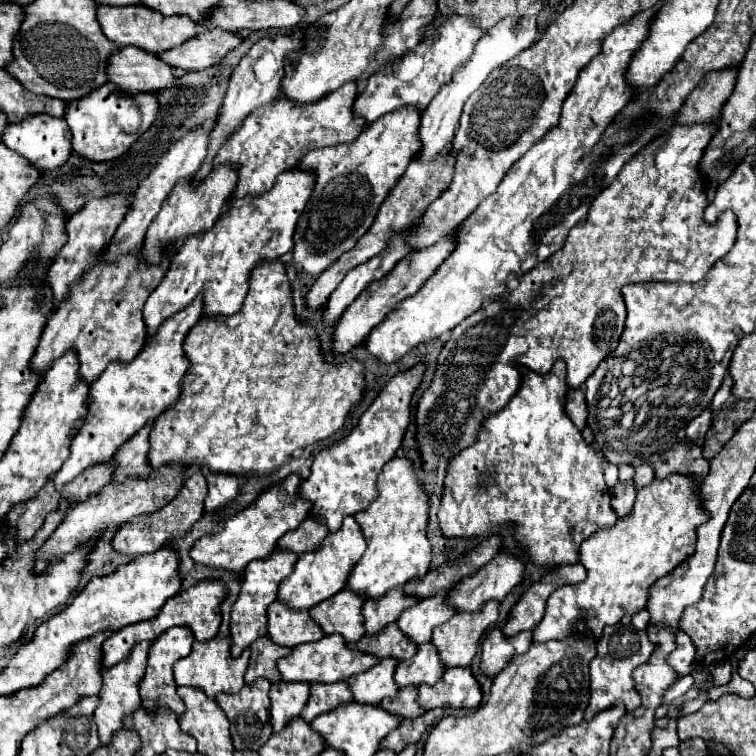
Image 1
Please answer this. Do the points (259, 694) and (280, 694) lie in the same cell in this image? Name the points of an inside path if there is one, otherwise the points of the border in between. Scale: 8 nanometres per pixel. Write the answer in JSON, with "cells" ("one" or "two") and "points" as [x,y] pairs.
{"cells":"two","points":[[272,683],[269,690],[269,698],[271,701],[270,719],[273,727],[273,732]]}

